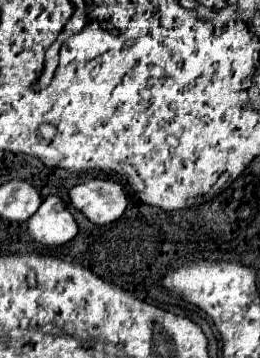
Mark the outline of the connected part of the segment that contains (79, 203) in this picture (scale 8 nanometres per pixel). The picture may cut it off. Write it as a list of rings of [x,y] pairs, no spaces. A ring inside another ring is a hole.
[[[91,179],[75,185],[69,191],[69,197],[73,207],[97,225],[117,221],[127,207],[123,187],[109,179]]]

